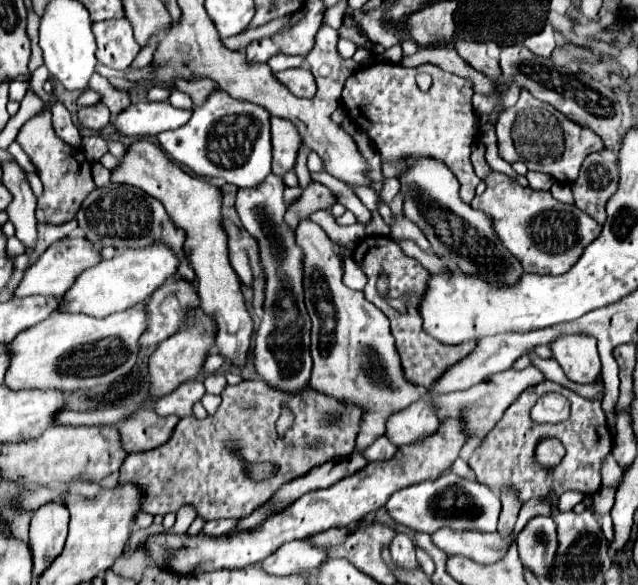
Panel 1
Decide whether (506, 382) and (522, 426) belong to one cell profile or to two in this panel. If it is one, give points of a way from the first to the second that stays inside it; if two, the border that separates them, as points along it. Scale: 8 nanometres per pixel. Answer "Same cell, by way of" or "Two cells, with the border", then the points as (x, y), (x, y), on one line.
Two cells, with the border (482, 440), (495, 428), (495, 425), (505, 414), (505, 411), (519, 398), (519, 395), (525, 389), (546, 380)

